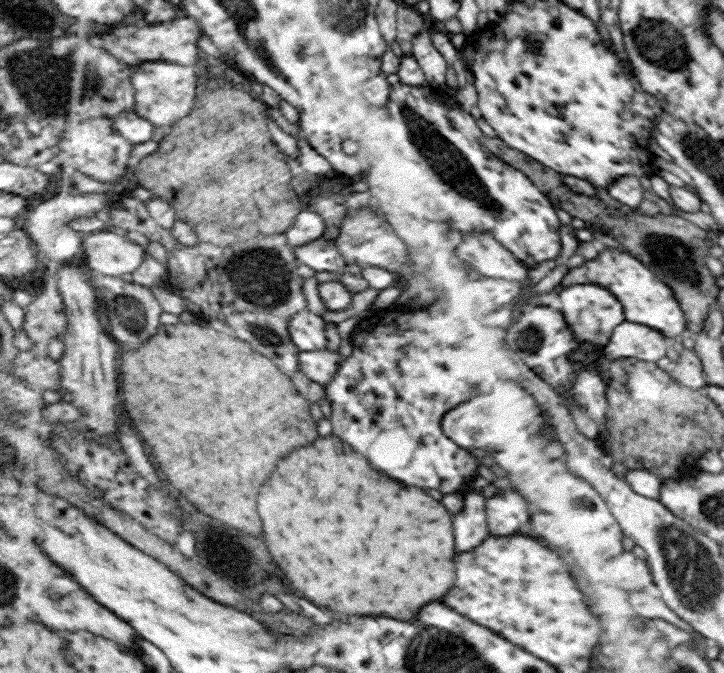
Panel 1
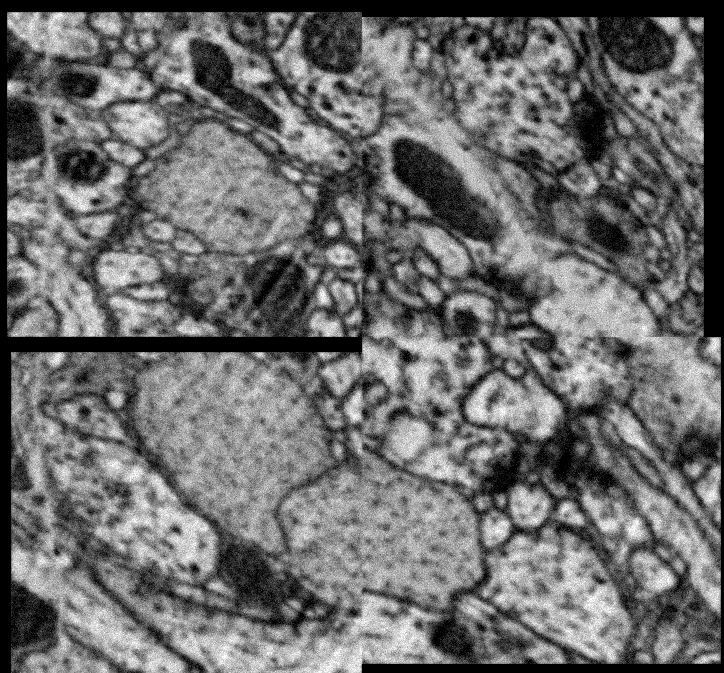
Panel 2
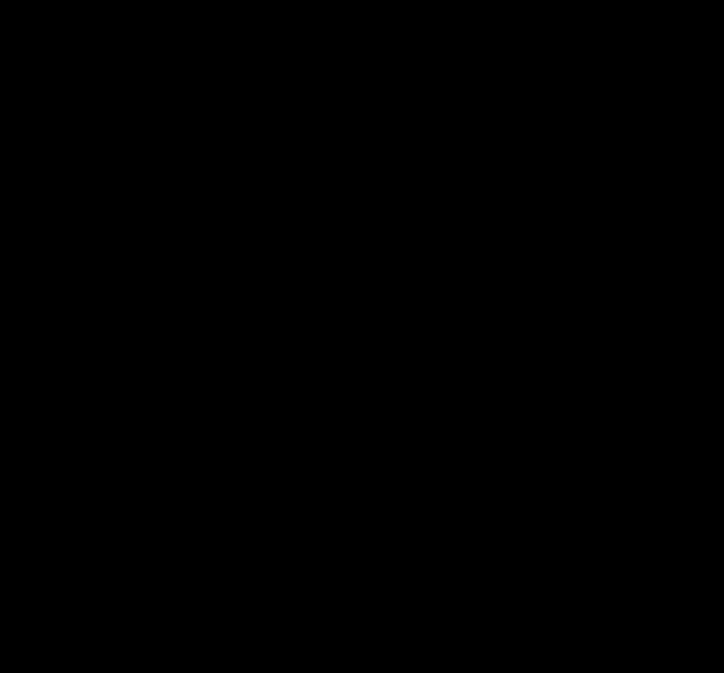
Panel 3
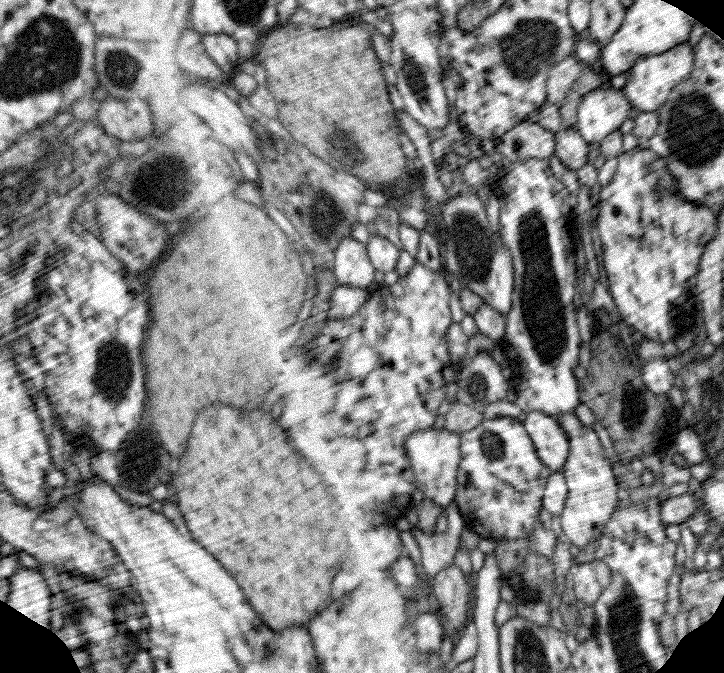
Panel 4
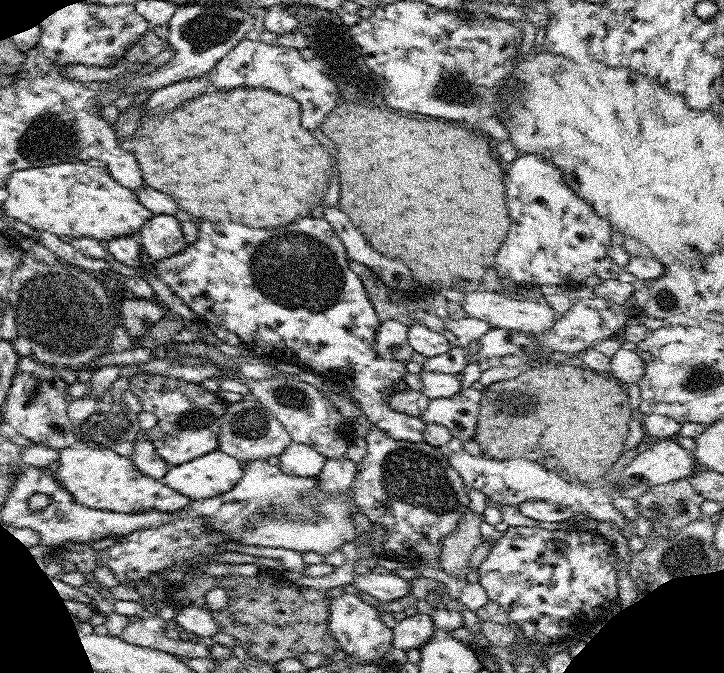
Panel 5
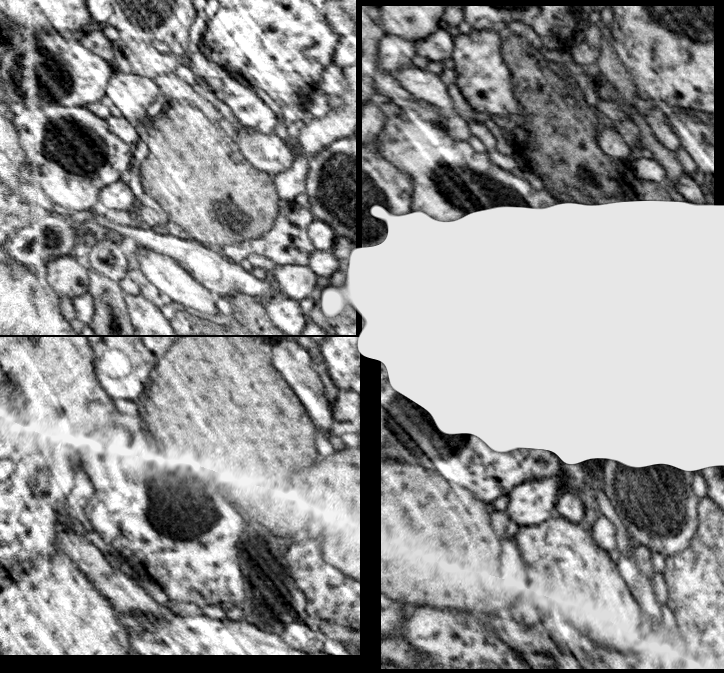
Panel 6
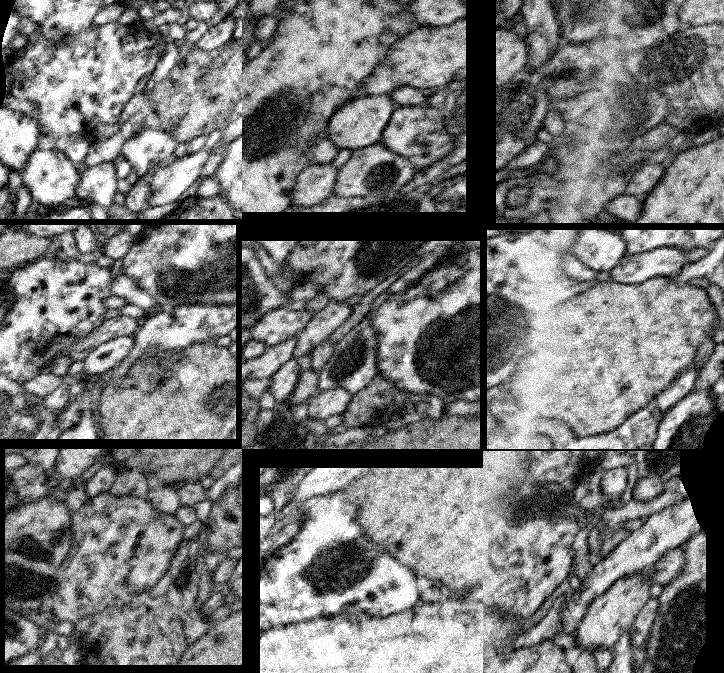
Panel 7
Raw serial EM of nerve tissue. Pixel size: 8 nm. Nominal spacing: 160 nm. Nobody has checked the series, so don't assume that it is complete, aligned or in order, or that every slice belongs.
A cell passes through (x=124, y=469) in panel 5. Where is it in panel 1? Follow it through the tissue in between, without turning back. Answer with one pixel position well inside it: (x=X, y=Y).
(x=651, y=303)

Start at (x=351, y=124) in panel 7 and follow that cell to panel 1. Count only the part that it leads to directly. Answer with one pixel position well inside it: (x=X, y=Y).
(x=596, y=314)

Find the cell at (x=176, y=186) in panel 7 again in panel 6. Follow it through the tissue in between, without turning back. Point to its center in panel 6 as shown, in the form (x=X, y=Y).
(x=425, y=85)

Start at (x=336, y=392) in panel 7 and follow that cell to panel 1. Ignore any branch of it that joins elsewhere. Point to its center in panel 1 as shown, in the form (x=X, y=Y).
(x=309, y=330)

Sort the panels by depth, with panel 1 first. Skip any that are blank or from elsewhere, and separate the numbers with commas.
1, 2, 4, 6, 5, 7

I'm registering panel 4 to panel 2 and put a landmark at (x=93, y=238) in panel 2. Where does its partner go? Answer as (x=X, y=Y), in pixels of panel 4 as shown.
(x=197, y=49)

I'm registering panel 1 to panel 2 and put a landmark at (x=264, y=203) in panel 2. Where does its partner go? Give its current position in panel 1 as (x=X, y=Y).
(x=264, y=191)

